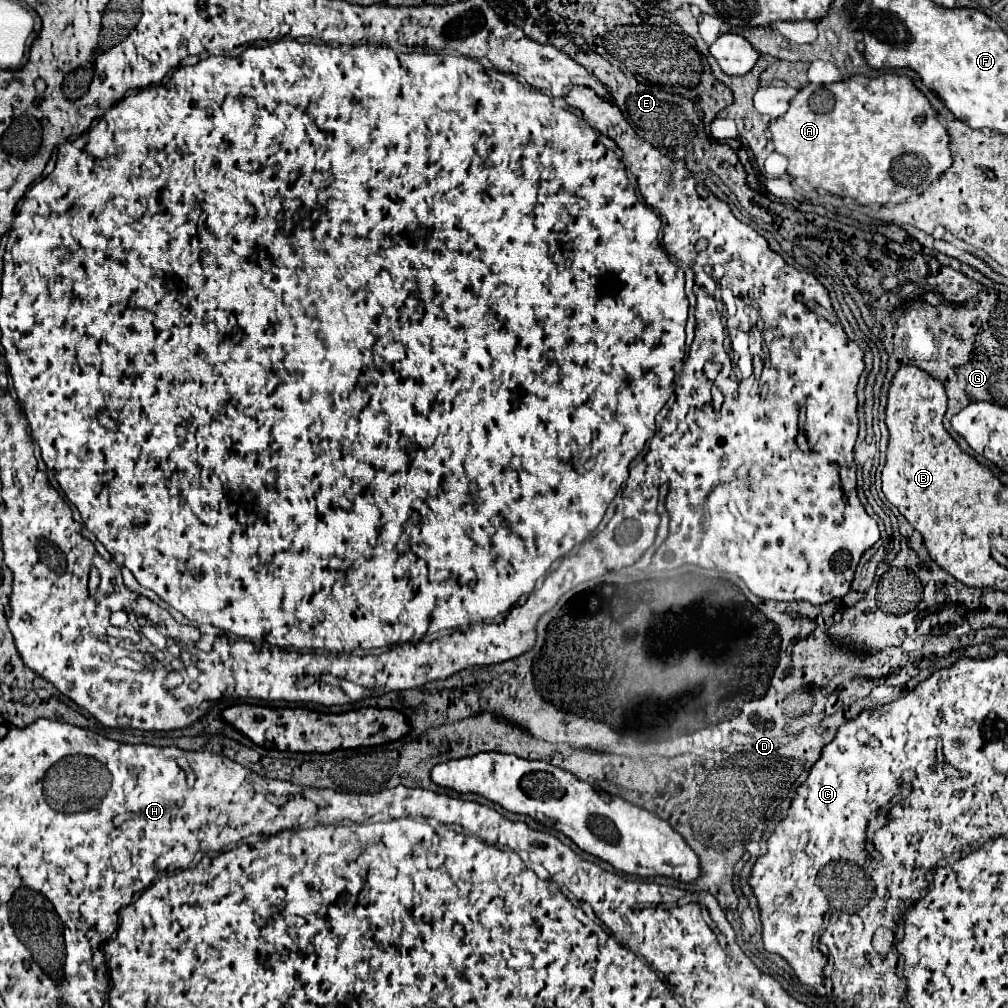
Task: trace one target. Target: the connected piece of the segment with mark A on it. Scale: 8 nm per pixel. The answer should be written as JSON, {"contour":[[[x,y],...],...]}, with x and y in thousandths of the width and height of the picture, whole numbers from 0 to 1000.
{"contour":[[[879,72],[873,74],[869,78],[861,78],[861,76],[843,76],[839,80],[831,80],[825,84],[806,84],[802,82],[800,86],[796,86],[790,96],[784,100],[782,110],[774,116],[764,120],[764,132],[766,132],[766,142],[768,148],[778,154],[782,158],[782,174],[786,176],[796,176],[800,178],[808,188],[810,186],[817,186],[821,191],[833,193],[833,195],[845,195],[855,203],[879,203],[879,201],[895,201],[905,193],[913,193],[915,189],[921,188],[921,184],[925,182],[925,178],[929,178],[933,172],[937,172],[942,164],[944,164],[944,154],[942,154],[942,134],[940,130],[931,122],[929,110],[925,108],[923,100],[909,88],[907,80],[901,74],[889,74],[889,72]]]}

